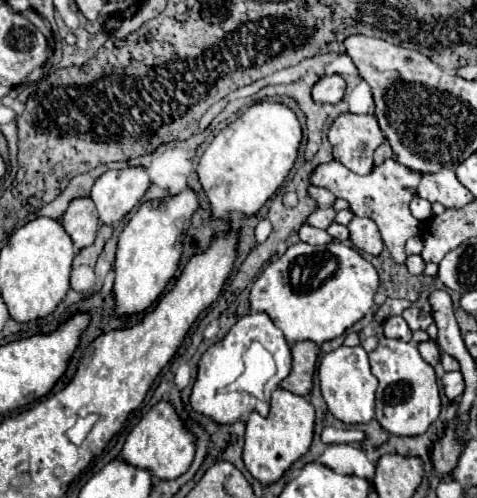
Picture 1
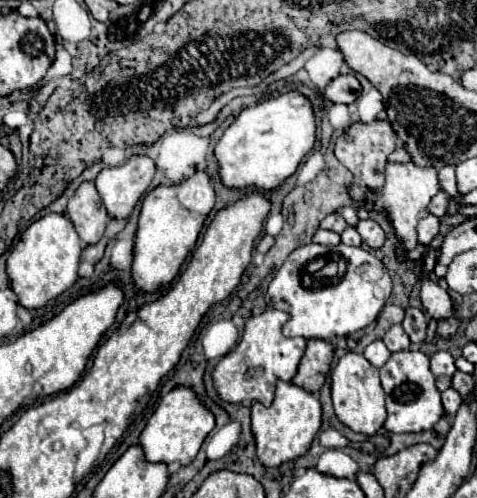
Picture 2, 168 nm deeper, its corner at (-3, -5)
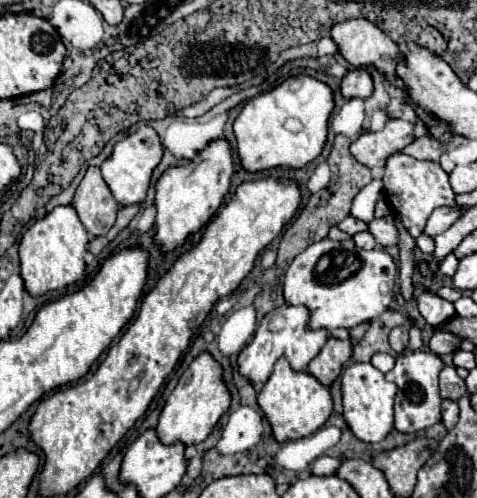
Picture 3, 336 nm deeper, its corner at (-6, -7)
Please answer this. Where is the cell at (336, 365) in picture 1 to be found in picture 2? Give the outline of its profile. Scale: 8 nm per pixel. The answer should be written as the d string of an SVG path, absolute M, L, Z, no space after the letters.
M348 351L344 357L340 357L340 361L336 363L336 367L330 373L332 377L332 403L334 403L334 411L336 417L340 419L340 423L344 423L346 427L350 427L356 433L364 433L364 435L374 435L386 417L386 407L384 407L384 391L380 385L380 377L378 377L378 369L360 353Z

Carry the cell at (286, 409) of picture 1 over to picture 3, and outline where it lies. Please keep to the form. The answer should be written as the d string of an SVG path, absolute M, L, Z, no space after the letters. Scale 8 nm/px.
M281 357L275 363L275 369L259 393L259 407L263 409L267 421L271 423L273 437L283 443L289 439L307 437L323 427L327 417L333 411L333 399L325 385L321 385L307 371L293 371L289 361Z

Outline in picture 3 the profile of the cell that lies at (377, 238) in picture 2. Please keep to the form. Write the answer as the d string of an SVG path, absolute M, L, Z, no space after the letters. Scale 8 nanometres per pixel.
M383 217L383 219L373 219L369 223L369 231L375 235L375 241L381 247L393 247L399 243L399 229L395 225L395 217Z

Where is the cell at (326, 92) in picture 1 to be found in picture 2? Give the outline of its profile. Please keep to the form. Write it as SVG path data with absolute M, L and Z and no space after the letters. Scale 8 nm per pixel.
M338 75L324 89L324 99L332 103L352 103L360 95L362 87L354 75Z

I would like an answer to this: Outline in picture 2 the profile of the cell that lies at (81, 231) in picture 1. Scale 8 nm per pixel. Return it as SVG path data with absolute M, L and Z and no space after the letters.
M86 181L78 187L78 191L68 203L68 217L86 245L94 245L100 241L108 223L108 215L96 193L94 183Z

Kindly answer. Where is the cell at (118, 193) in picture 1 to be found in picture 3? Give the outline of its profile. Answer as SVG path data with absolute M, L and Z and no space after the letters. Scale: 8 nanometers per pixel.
M141 125L135 133L127 135L113 147L111 155L101 165L101 173L119 205L123 205L123 207L137 205L145 199L149 181L151 181L151 173L159 165L161 155L163 155L163 145L161 145L157 131L151 125Z

